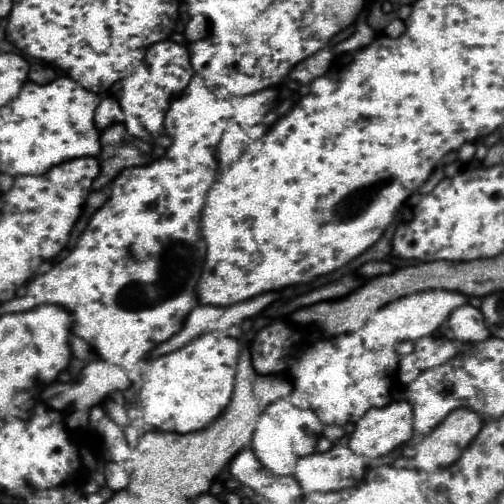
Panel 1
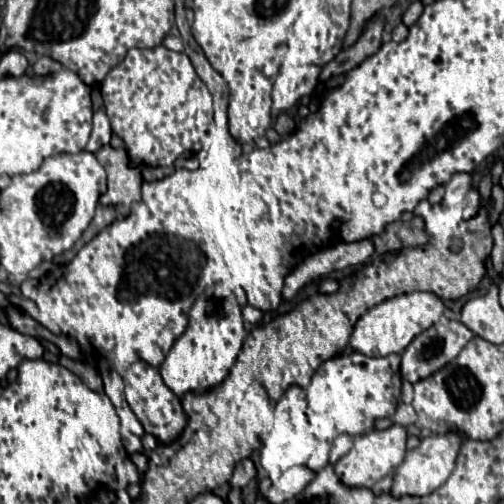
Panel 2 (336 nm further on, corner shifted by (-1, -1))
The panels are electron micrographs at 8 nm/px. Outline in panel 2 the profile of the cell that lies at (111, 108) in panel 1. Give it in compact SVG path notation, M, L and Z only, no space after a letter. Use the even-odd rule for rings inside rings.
M97 111L93 115L93 131L91 131L91 137L87 143L87 151L97 151L99 147L107 145L111 135L113 135L113 131L111 131L111 123L109 123L107 115L103 111Z

